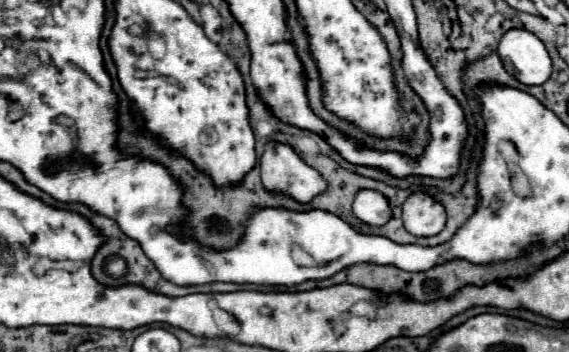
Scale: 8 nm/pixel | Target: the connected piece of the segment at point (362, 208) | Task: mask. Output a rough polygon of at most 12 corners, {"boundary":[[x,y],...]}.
{"boundary":[[360,190],[354,198],[354,214],[370,224],[370,210],[386,210],[388,200],[370,190]]}

